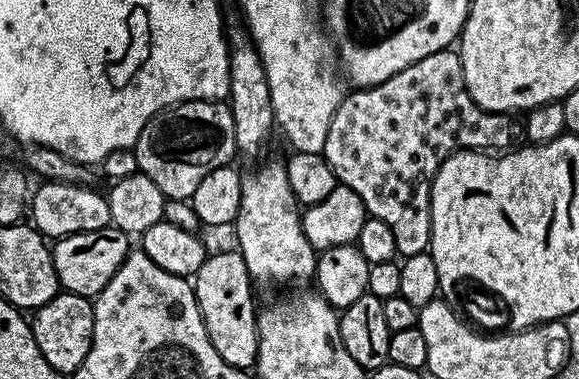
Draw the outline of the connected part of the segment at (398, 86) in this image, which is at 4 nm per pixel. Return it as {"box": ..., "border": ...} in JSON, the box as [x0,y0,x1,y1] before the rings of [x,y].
{"box":[321,48,520,258],"border":[[[454,48],[432,52],[432,56],[416,60],[416,64],[380,84],[351,91],[336,108],[332,124],[328,124],[328,140],[324,140],[321,155],[332,168],[335,179],[360,196],[367,215],[384,220],[392,228],[402,258],[425,254],[430,244],[430,184],[438,164],[457,149],[509,151],[520,138],[519,119],[517,122],[514,119],[517,117],[510,114],[491,114],[472,100],[464,80],[462,55]]]}

